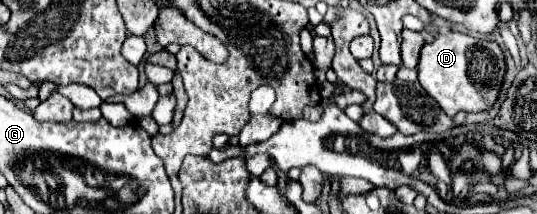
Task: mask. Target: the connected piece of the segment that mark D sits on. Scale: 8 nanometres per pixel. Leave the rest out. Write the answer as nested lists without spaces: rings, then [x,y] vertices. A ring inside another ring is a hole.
[[[449,32],[449,34],[439,34],[439,36],[435,36],[433,42],[423,44],[417,70],[419,70],[419,84],[423,86],[423,90],[441,106],[441,110],[447,116],[455,116],[459,110],[483,112],[489,106],[493,106],[493,102],[497,100],[497,94],[499,94],[499,86],[505,76],[505,62],[503,62],[503,52],[495,42],[491,42],[483,36]]]

